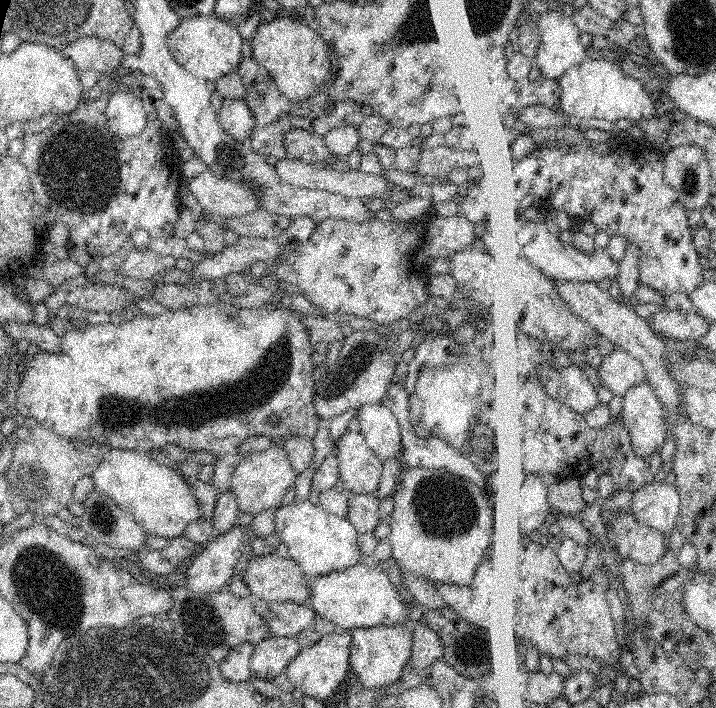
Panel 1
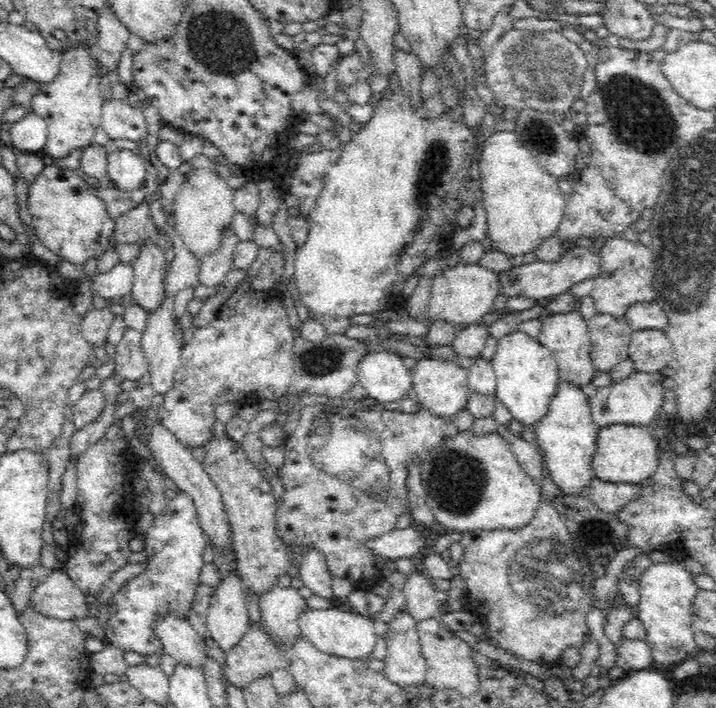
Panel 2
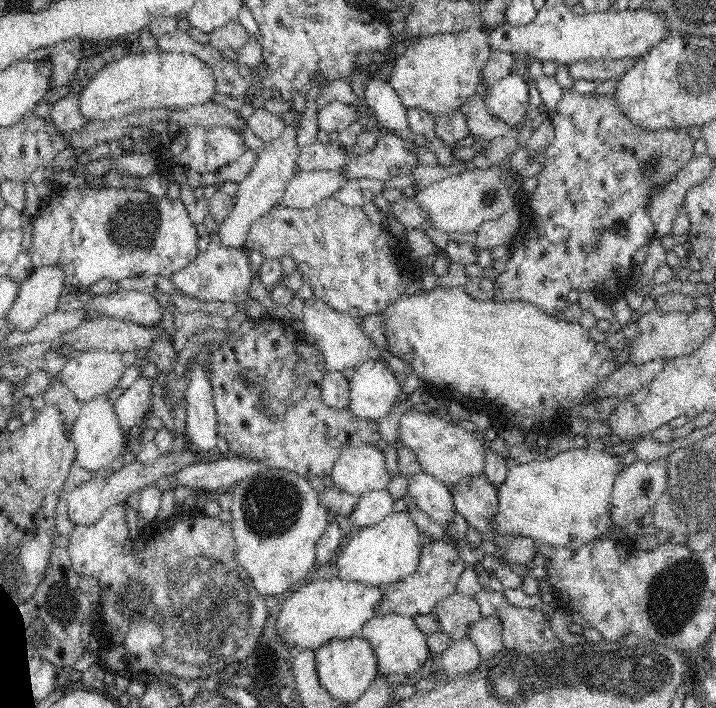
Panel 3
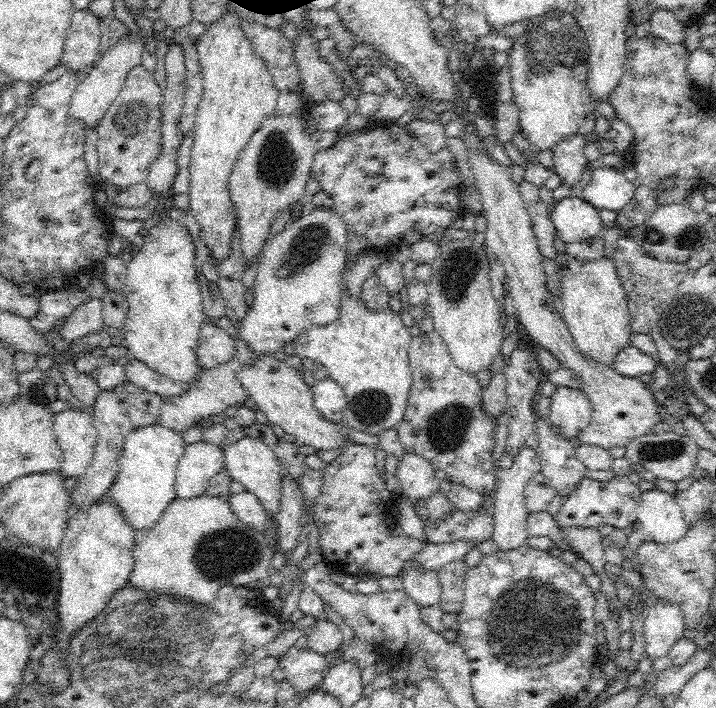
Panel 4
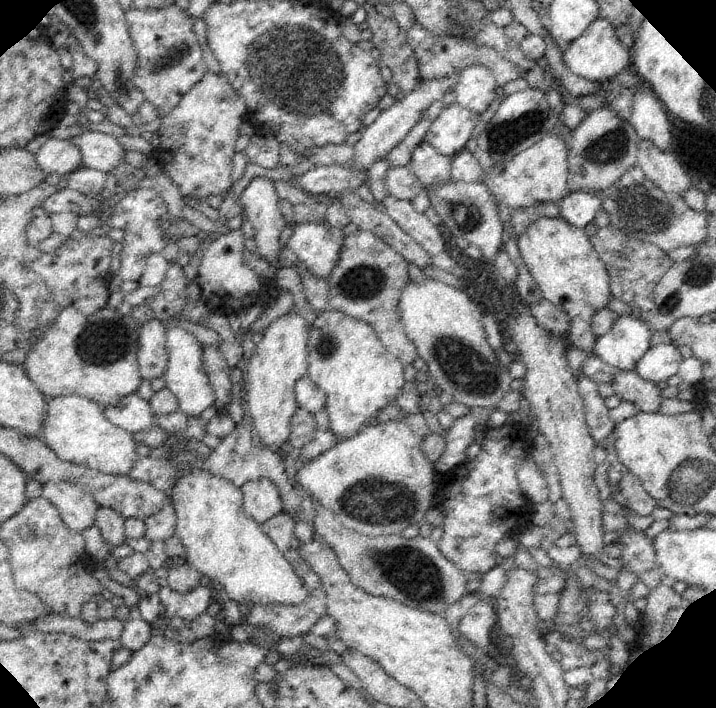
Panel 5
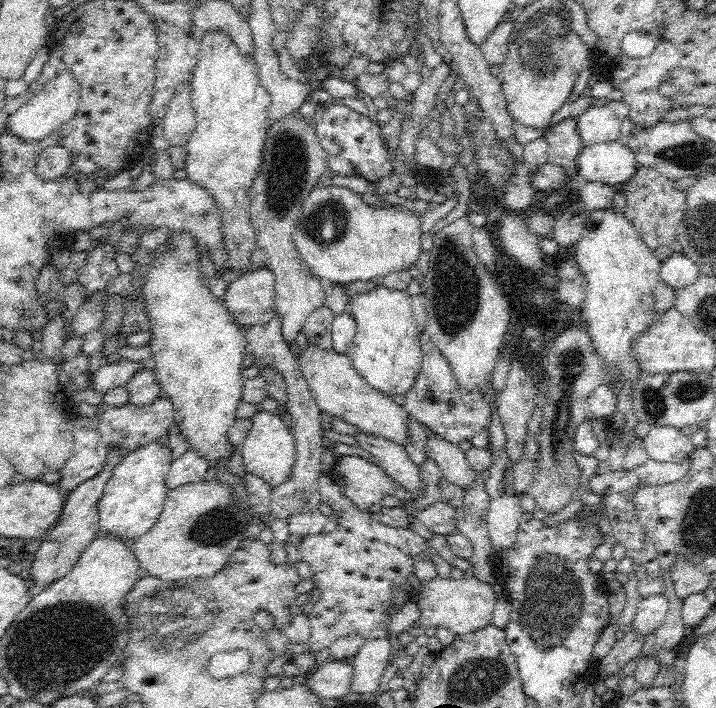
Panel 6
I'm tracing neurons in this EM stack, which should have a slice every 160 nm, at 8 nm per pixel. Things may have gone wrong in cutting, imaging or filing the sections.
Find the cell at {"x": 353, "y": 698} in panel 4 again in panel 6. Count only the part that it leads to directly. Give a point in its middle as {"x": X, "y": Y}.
{"x": 369, "y": 662}

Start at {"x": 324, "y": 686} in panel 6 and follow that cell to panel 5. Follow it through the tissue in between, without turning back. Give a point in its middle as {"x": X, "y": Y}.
{"x": 63, "y": 157}

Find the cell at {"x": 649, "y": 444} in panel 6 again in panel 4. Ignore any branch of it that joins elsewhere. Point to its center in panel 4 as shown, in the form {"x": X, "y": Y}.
{"x": 660, "y": 516}

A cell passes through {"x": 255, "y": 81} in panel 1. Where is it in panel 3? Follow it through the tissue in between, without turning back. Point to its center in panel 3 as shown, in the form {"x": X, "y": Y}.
{"x": 479, "y": 122}

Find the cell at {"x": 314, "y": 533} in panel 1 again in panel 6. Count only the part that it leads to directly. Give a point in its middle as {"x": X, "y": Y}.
{"x": 133, "y": 495}

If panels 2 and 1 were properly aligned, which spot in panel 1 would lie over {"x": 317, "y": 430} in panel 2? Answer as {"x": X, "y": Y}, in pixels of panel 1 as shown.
{"x": 437, "y": 365}

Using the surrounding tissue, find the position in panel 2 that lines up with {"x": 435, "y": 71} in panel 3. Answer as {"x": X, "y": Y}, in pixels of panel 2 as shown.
{"x": 75, "y": 230}

